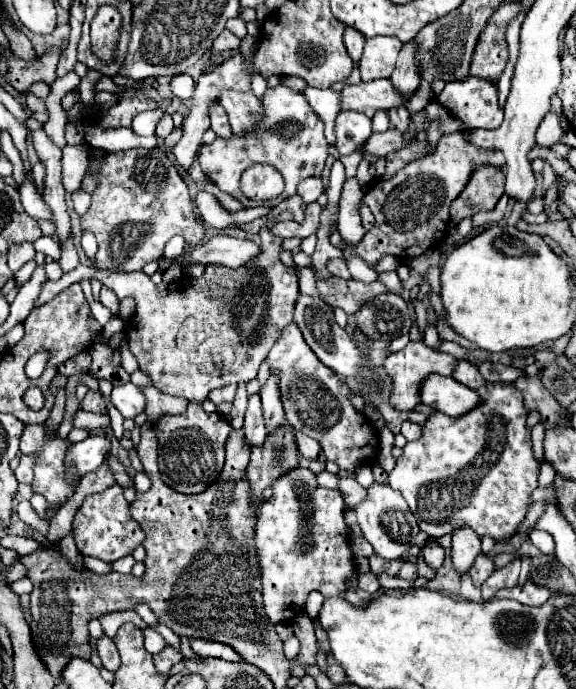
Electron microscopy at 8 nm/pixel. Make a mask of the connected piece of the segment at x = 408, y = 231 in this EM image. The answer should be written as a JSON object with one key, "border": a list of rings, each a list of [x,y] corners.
{"border":[[[458,131],[442,135],[434,155],[408,163],[388,179],[380,177],[380,181],[376,181],[362,199],[362,203],[370,207],[376,223],[358,245],[348,245],[342,249],[344,257],[362,257],[368,267],[374,269],[386,255],[406,259],[436,247],[448,233],[448,207],[468,183],[476,163],[504,167],[504,155],[496,149],[480,149],[470,145],[464,133]]]}

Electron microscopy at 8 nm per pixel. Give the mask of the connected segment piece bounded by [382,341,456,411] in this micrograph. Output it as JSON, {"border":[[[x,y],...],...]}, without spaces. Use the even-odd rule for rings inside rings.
{"border":[[[410,341],[404,349],[390,353],[384,357],[384,371],[390,375],[392,379],[392,391],[390,391],[390,405],[396,411],[412,411],[418,403],[418,387],[420,381],[424,381],[424,377],[428,373],[440,373],[440,375],[452,375],[454,367],[456,367],[456,359],[448,353],[440,353],[440,351],[432,351],[424,345],[424,341]]]}

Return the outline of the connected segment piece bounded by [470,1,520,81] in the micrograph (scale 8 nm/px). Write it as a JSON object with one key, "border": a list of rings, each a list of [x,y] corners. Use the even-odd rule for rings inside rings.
{"border":[[[504,3],[500,5],[494,15],[488,19],[486,27],[482,29],[478,43],[474,47],[470,75],[484,77],[490,81],[498,81],[506,61],[508,61],[508,43],[504,39],[504,29],[508,21],[520,11],[520,3]]]}

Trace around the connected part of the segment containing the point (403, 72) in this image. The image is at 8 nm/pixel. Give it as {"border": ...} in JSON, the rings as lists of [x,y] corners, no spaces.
{"border":[[[406,43],[398,55],[396,67],[390,75],[392,85],[404,93],[404,97],[408,97],[410,93],[416,91],[416,87],[420,85],[420,75],[418,75],[418,61],[414,57],[414,43]]]}

